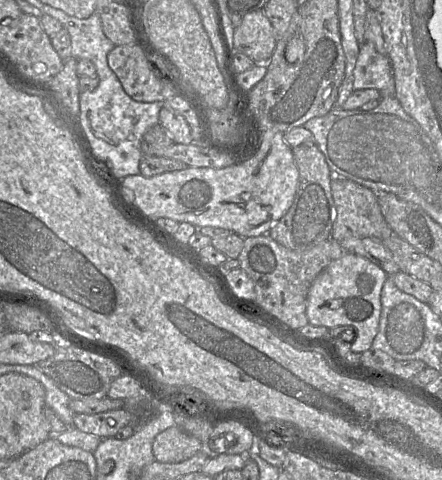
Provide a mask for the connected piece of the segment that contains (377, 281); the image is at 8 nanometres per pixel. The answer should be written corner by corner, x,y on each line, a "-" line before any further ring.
345,252
327,265
310,285
306,306
309,324
328,329
352,328
355,332
352,352
369,350
378,333
382,311
381,291
387,278
386,272
370,260
353,252

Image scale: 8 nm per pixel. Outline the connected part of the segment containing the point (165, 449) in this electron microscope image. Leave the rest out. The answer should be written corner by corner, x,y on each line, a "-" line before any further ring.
178,426
170,427
156,435
152,451
156,461
179,463
202,450
202,442

